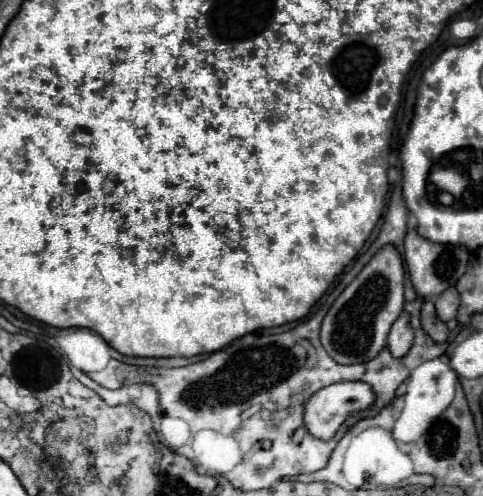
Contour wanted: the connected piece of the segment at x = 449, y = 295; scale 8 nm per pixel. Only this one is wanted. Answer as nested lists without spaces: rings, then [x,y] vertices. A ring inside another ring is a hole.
[[[455,287],[447,289],[447,293],[441,293],[441,295],[437,297],[437,301],[435,301],[437,317],[439,317],[443,323],[455,319],[457,309],[459,309],[459,293],[455,291]]]

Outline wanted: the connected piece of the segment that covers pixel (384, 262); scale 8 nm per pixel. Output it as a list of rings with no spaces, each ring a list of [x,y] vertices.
[[[393,245],[383,247],[335,299],[321,325],[321,345],[337,363],[367,363],[385,347],[391,325],[405,305],[403,263]]]

